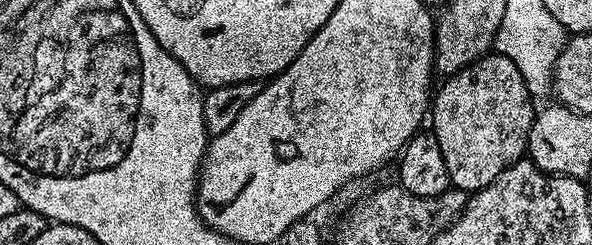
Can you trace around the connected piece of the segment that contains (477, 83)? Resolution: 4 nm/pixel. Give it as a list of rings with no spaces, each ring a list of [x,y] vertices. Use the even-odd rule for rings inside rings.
[[[488,52],[444,82],[429,110],[430,129],[441,144],[452,187],[468,192],[484,190],[507,166],[526,155],[536,103],[521,80],[521,72],[517,72],[517,64],[504,54]]]

